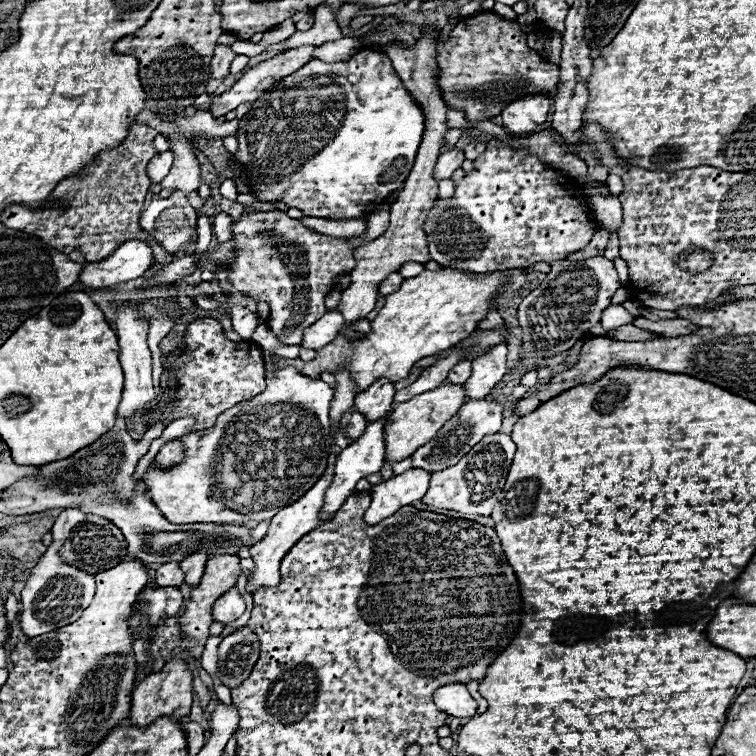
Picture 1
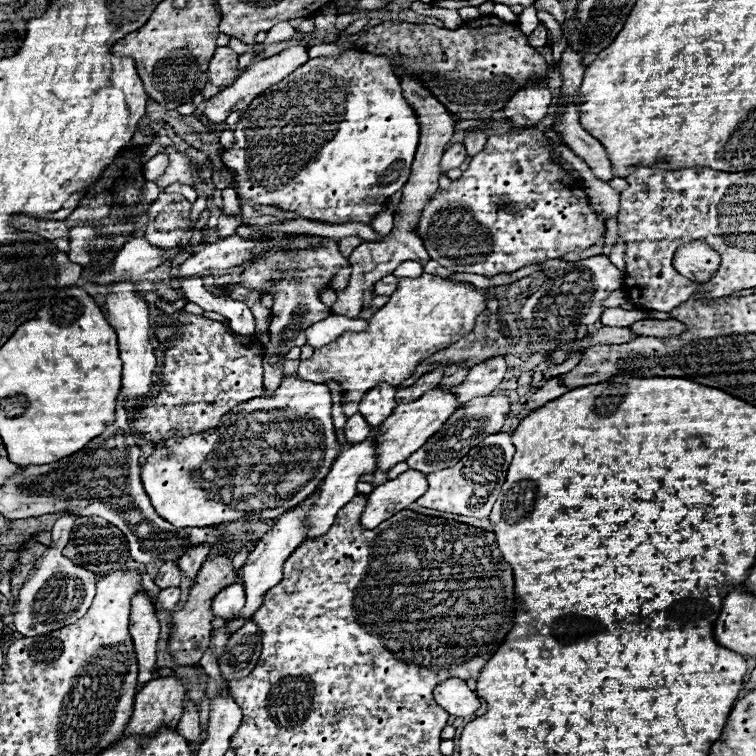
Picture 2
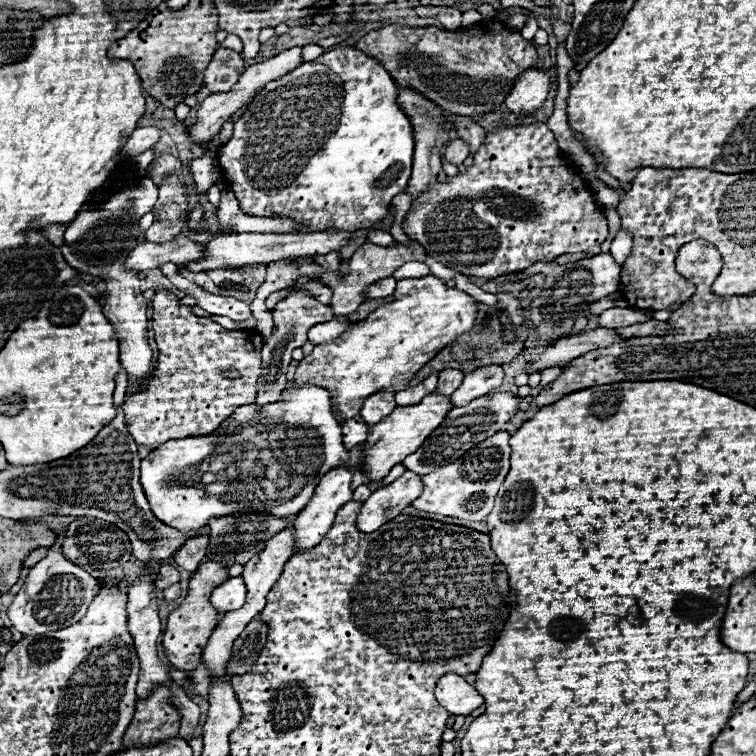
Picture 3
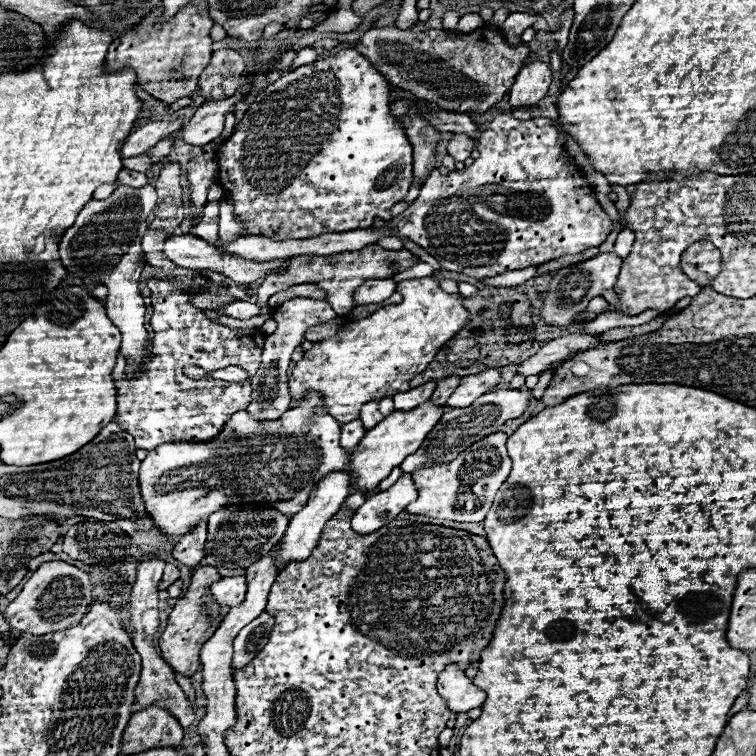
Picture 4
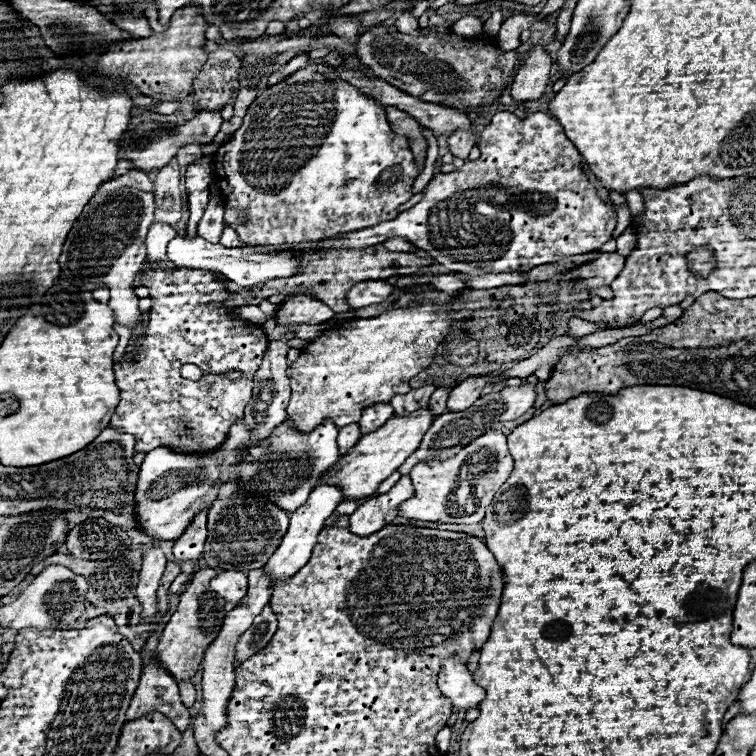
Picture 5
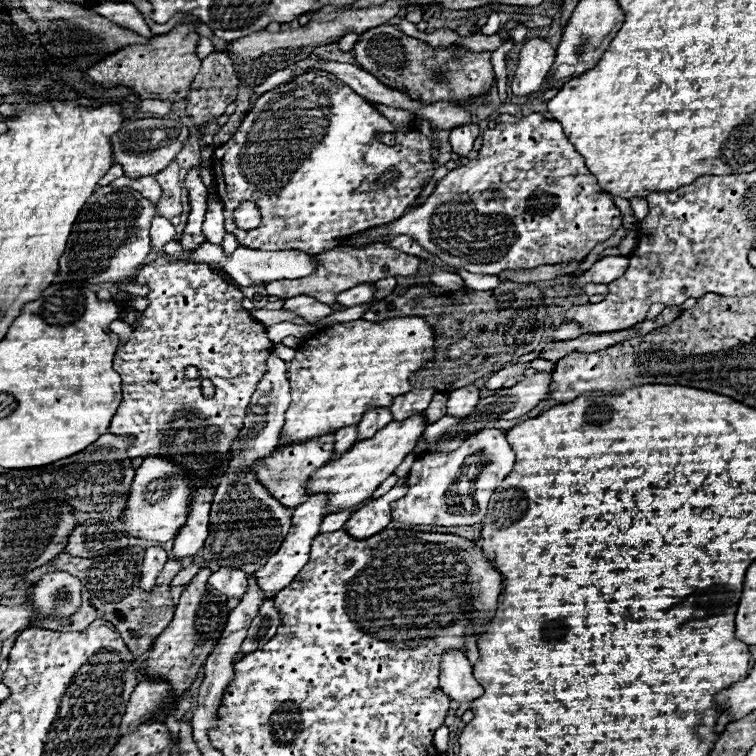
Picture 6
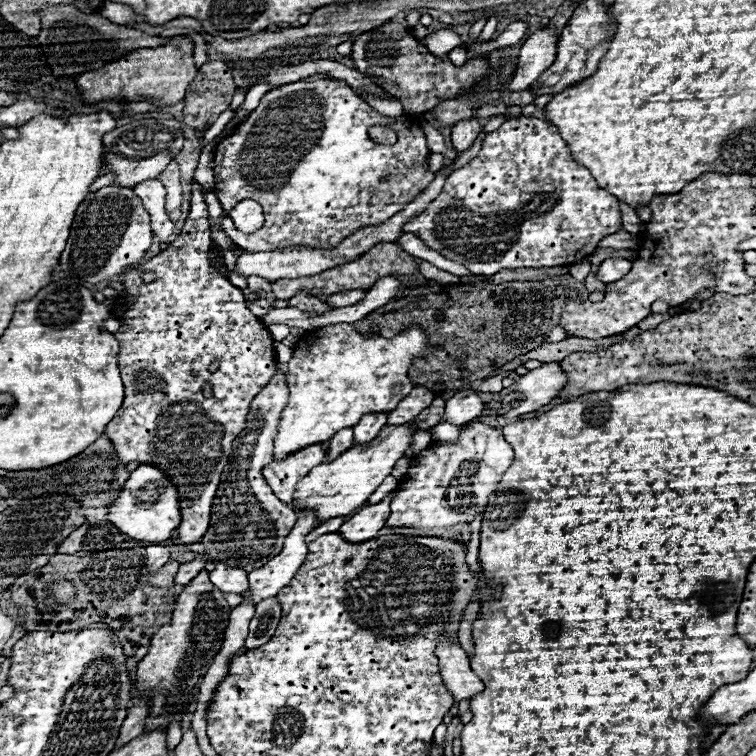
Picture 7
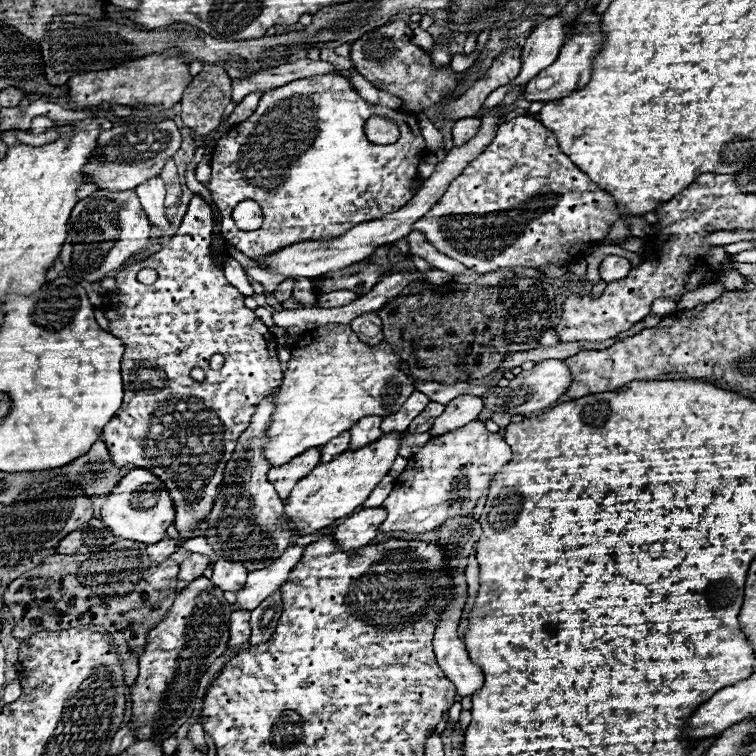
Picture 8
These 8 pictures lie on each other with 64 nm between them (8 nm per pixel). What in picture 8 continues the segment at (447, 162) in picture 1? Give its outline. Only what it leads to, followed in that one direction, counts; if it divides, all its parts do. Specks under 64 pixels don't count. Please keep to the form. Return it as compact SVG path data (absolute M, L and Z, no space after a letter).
M462 118L462 120L458 120L454 124L454 130L452 130L454 144L460 146L460 144L468 142L468 138L472 138L478 128L480 128L480 118Z

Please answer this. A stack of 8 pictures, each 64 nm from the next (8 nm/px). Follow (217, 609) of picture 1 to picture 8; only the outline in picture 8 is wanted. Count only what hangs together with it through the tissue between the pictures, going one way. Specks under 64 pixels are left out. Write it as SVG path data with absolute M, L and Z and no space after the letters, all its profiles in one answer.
M218 558L214 564L212 582L222 590L234 590L238 592L246 582L248 570L242 566L242 562L234 562L230 558Z

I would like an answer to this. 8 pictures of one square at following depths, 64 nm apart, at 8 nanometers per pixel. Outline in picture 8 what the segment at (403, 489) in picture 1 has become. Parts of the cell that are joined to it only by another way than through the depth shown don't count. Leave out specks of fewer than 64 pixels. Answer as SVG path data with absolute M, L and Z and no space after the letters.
M384 508L358 510L350 518L346 518L340 526L336 526L332 534L332 538L338 544L338 550L344 552L344 550L356 550L360 546L366 546L376 536L376 530L380 522L384 522L384 518L386 518Z

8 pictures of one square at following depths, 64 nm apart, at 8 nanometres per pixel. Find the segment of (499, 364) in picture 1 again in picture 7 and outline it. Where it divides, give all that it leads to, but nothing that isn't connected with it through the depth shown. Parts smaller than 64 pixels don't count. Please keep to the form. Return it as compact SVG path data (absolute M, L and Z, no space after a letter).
M462 390L446 402L446 412L440 422L464 426L464 424L472 422L472 418L476 418L482 410L484 410L484 404L478 398L478 394L474 390Z

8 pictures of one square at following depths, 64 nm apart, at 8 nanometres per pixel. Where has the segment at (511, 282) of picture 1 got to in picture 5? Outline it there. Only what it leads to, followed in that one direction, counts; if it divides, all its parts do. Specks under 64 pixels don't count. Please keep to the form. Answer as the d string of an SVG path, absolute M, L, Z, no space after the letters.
M428 284L416 288L432 302L390 310L378 318L348 320L302 348L300 358L290 364L288 374L292 386L288 418L298 432L312 432L324 420L332 420L338 428L358 422L364 408L390 402L396 394L406 394L410 390L410 378L432 364L436 346L452 324L448 318L452 312L446 310L450 296L430 290Z

